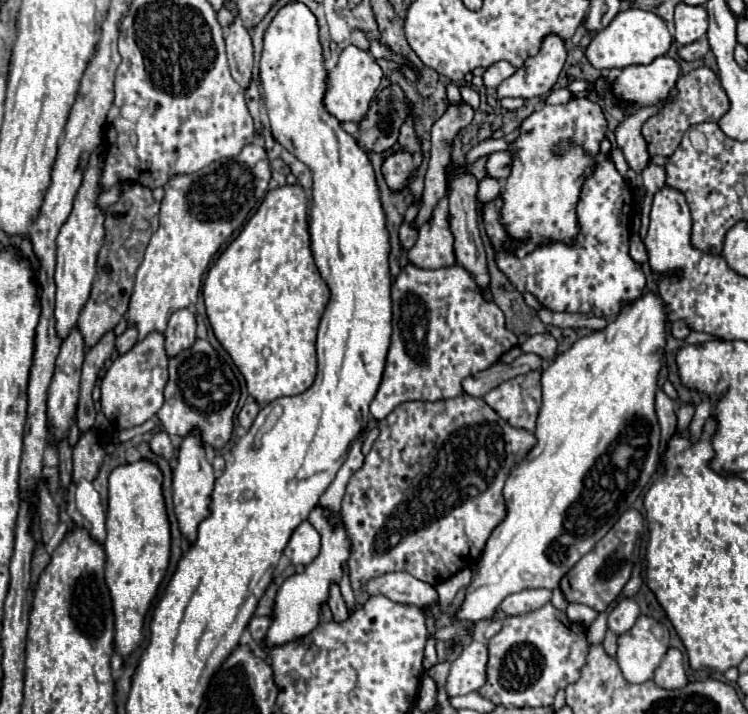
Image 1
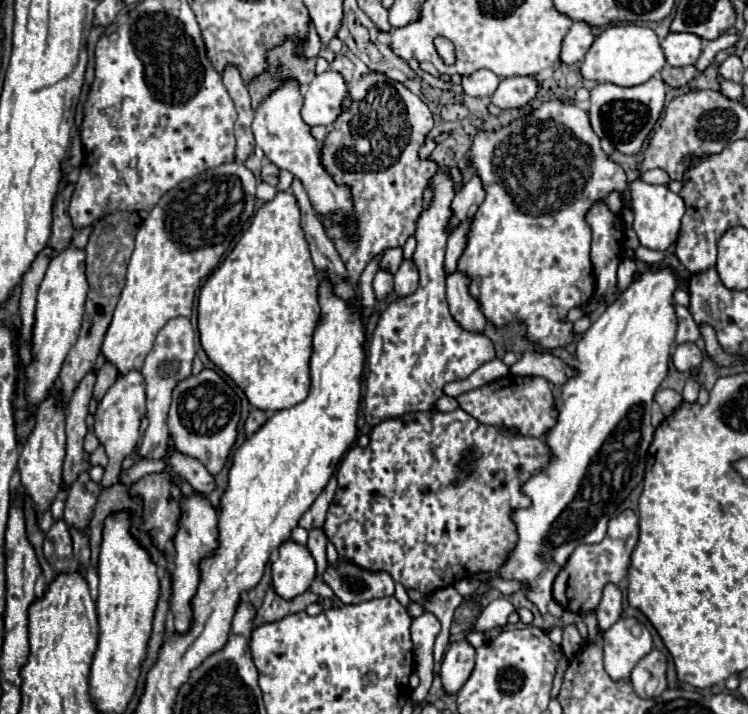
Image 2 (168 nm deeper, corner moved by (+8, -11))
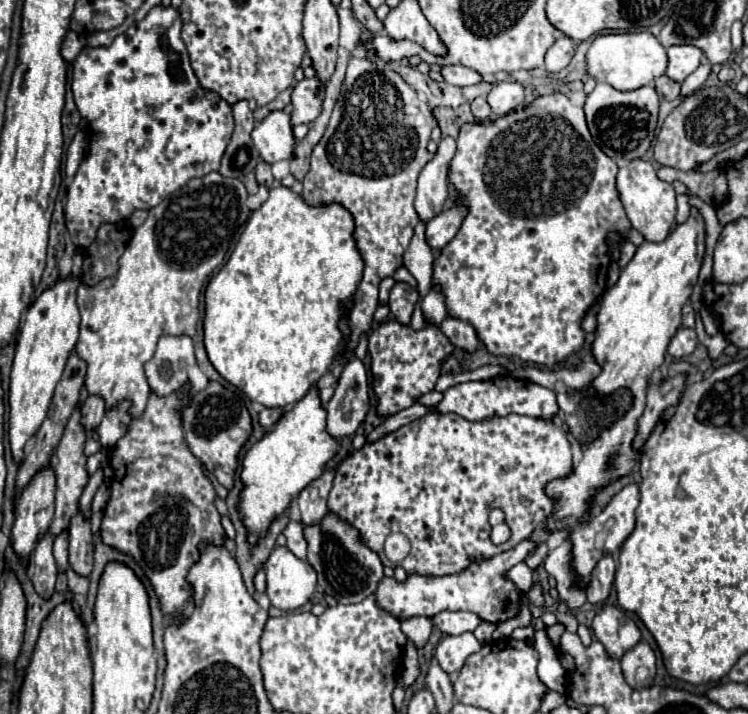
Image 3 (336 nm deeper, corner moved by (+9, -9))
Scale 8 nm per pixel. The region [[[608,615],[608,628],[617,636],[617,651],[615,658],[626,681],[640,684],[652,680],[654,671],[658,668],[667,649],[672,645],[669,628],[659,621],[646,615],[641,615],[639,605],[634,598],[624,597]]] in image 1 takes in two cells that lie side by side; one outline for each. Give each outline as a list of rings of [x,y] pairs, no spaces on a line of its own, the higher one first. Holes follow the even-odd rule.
[[[624,597],[621,601],[618,601],[618,605],[609,614],[607,626],[616,636],[619,636],[631,629],[631,626],[634,626],[641,611],[634,598]]]
[[[639,615],[634,626],[626,630],[626,633],[617,636],[617,651],[615,658],[626,681],[640,684],[643,681],[652,680],[654,671],[658,668],[667,649],[672,645],[669,628],[659,621],[646,615]]]

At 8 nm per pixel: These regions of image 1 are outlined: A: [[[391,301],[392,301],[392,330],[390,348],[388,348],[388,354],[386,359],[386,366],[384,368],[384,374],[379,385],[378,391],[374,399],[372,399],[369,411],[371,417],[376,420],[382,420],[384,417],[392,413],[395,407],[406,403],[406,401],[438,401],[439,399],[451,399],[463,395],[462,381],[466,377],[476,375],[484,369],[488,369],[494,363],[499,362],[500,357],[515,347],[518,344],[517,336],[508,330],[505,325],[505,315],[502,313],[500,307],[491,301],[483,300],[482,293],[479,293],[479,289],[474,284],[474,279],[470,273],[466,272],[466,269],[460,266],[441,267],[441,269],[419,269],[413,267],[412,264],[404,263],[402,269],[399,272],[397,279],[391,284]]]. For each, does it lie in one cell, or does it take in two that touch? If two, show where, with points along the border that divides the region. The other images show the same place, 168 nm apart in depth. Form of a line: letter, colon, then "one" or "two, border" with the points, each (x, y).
A: one

